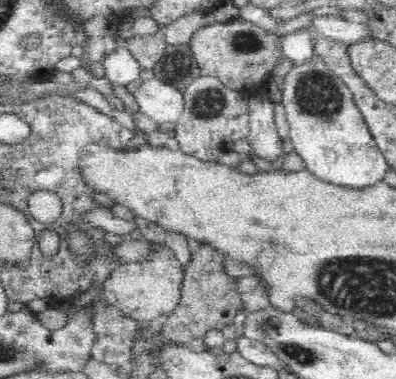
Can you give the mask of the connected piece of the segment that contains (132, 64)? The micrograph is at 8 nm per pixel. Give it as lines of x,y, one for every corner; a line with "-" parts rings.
115,37
115,41
117,41
117,46
113,48
113,52
104,56
105,78
126,86
139,78
142,68
139,61
126,47
125,40

